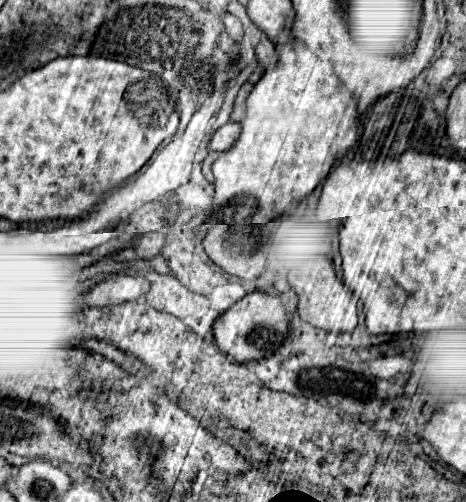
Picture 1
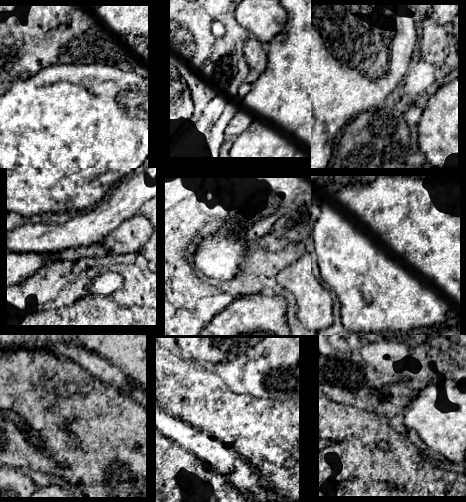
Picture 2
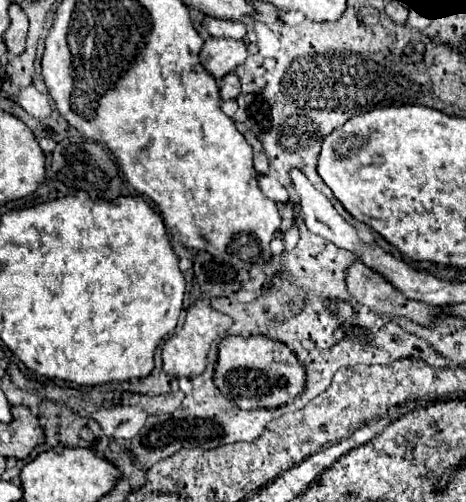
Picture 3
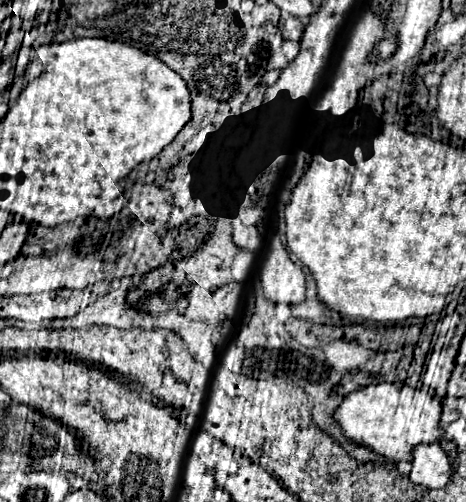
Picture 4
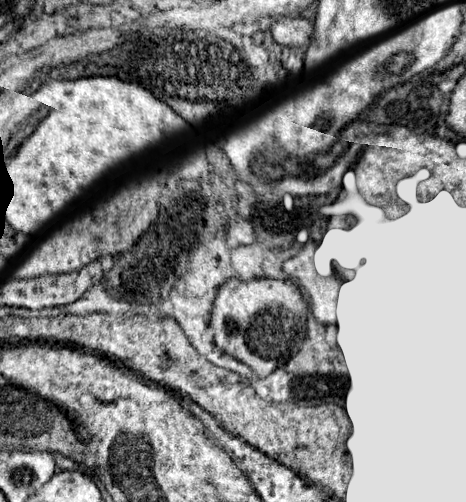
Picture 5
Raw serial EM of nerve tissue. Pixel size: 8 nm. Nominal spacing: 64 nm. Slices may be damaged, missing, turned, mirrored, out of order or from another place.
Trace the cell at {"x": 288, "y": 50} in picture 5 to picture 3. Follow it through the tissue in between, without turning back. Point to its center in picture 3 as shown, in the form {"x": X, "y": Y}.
{"x": 230, "y": 87}

